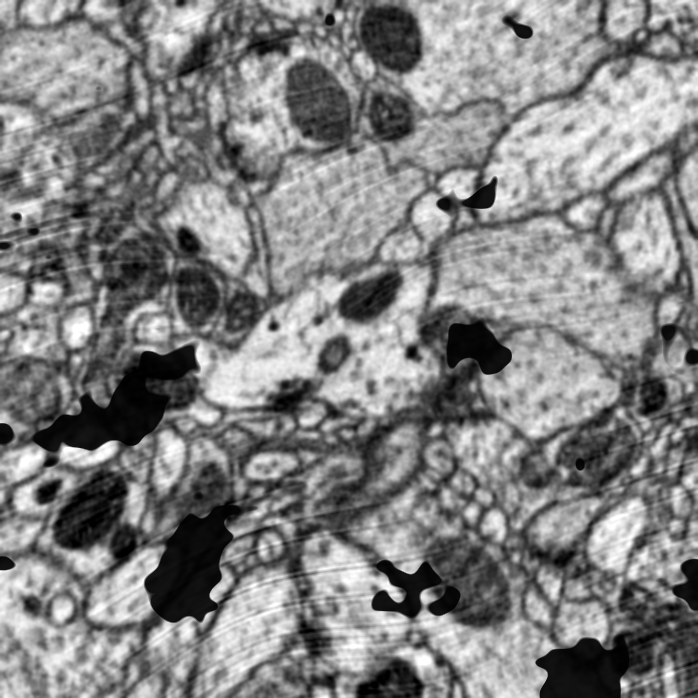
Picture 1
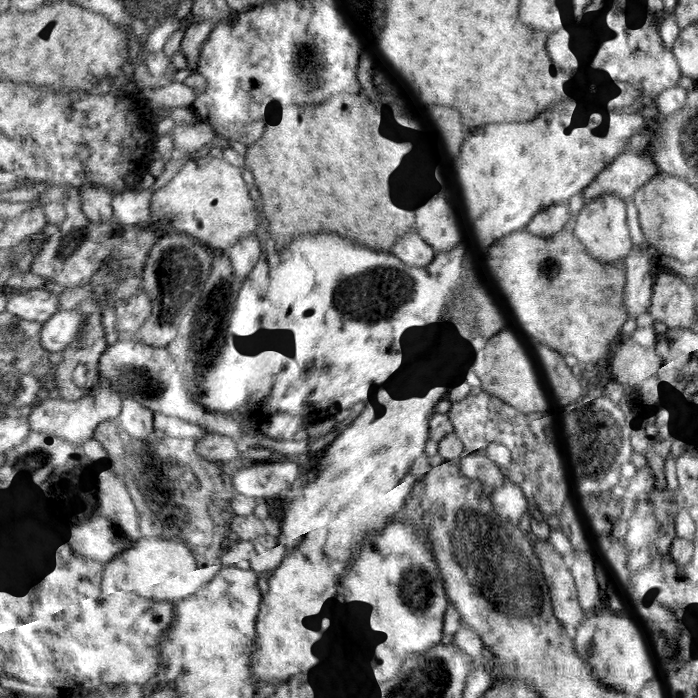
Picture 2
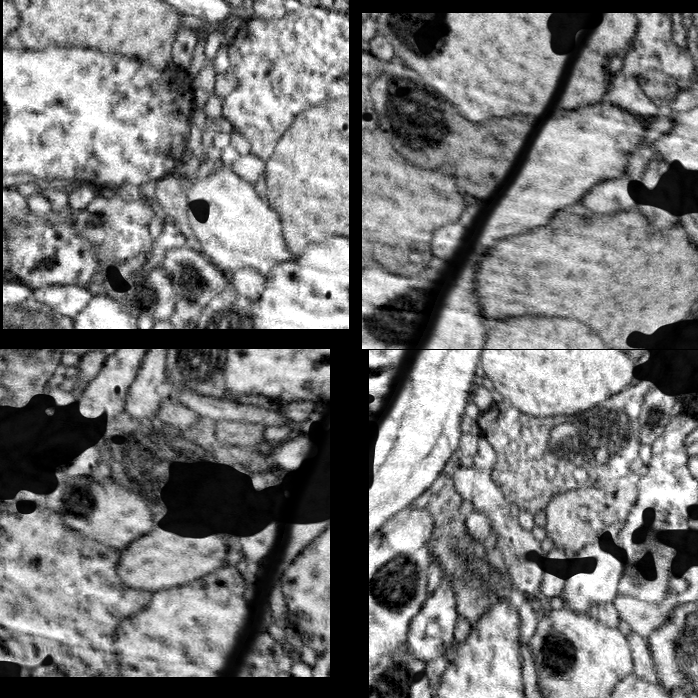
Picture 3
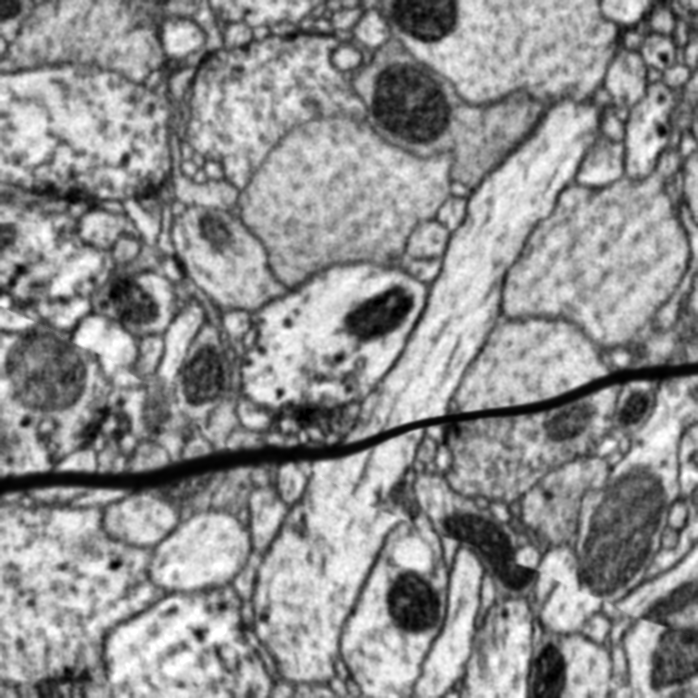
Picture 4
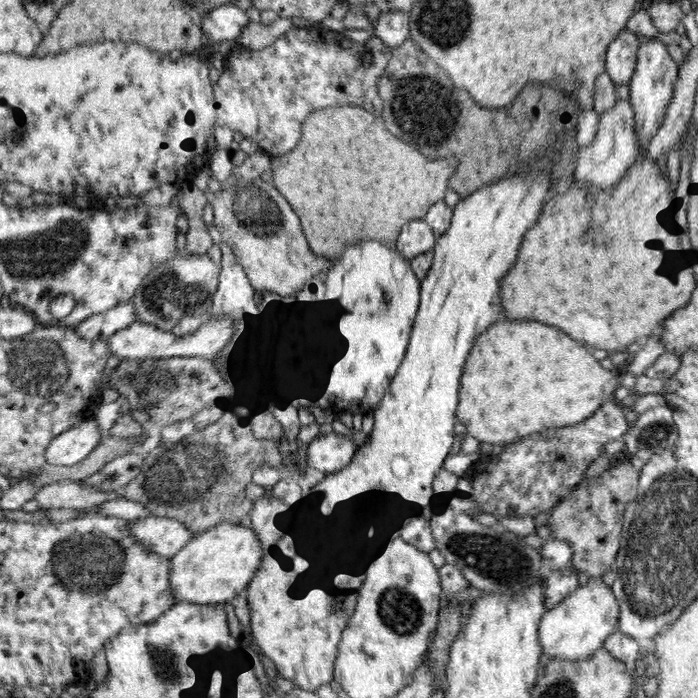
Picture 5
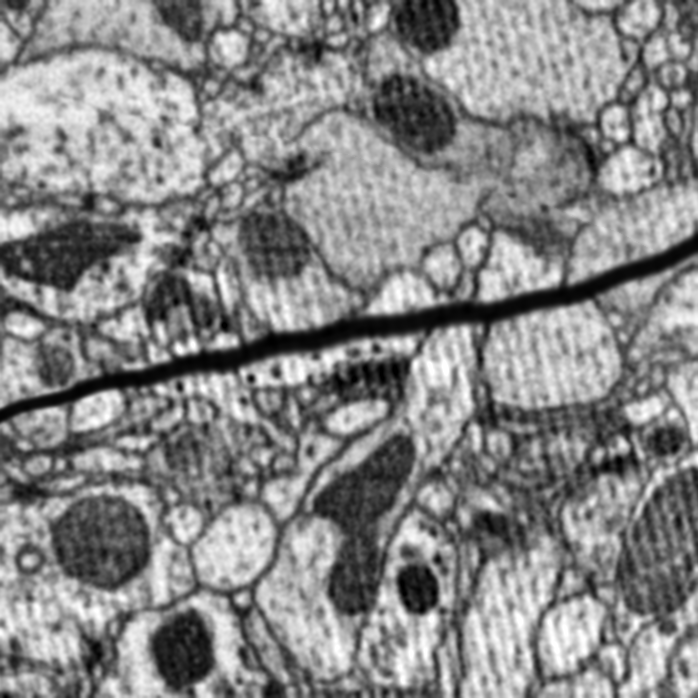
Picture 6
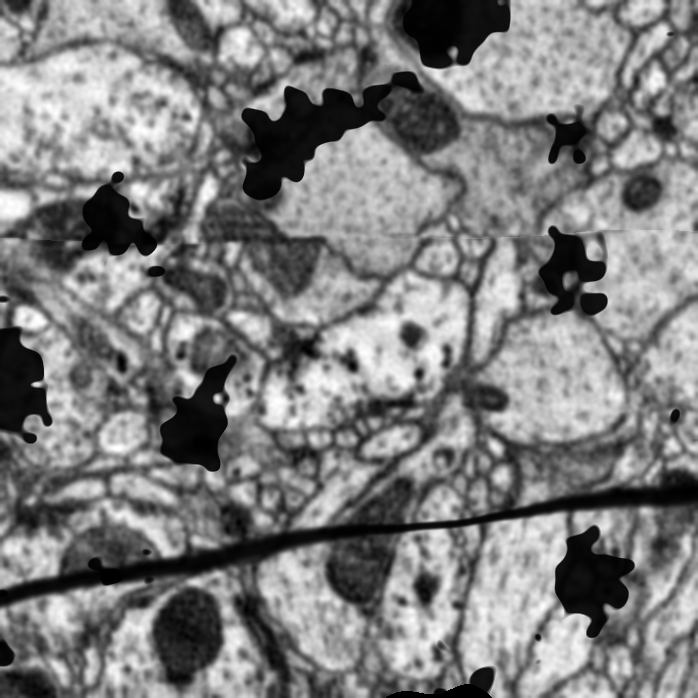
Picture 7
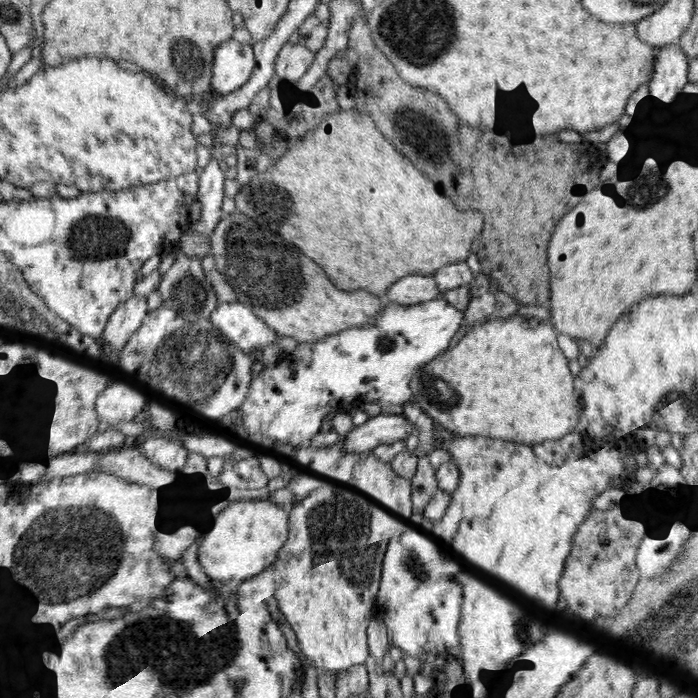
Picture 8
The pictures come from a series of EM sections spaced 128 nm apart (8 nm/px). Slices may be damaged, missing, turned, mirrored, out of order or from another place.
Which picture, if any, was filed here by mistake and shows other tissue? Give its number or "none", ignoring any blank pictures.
none

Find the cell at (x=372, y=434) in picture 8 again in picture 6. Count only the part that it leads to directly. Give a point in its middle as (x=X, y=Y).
(x=353, y=417)

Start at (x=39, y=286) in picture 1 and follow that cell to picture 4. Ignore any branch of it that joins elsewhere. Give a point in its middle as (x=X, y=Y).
(x=67, y=316)

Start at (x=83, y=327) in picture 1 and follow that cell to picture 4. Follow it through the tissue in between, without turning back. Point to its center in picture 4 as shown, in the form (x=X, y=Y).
(x=100, y=344)

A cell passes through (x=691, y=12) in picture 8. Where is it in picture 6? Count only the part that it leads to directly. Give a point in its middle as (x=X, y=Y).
(x=637, y=21)

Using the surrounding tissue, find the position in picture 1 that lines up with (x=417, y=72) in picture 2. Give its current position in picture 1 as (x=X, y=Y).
(x=463, y=85)

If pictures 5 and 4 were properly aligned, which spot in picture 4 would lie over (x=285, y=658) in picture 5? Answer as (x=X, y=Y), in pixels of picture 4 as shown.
(x=295, y=654)

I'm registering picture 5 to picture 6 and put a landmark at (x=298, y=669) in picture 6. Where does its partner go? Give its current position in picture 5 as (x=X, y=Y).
(x=287, y=678)

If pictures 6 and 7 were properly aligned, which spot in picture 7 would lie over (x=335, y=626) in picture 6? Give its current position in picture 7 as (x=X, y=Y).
(x=337, y=612)

